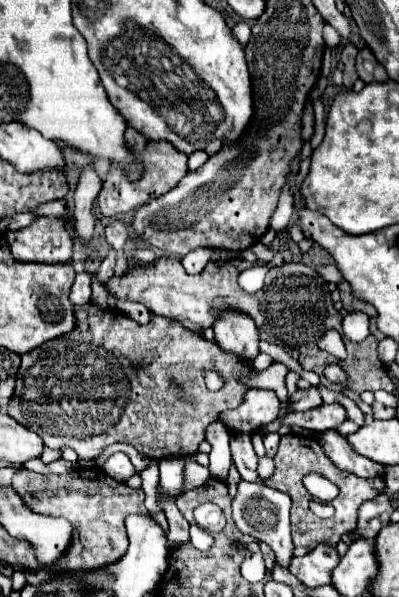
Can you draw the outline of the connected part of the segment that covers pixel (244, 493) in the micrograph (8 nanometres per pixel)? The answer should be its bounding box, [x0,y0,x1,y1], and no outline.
[232,480,294,568]

